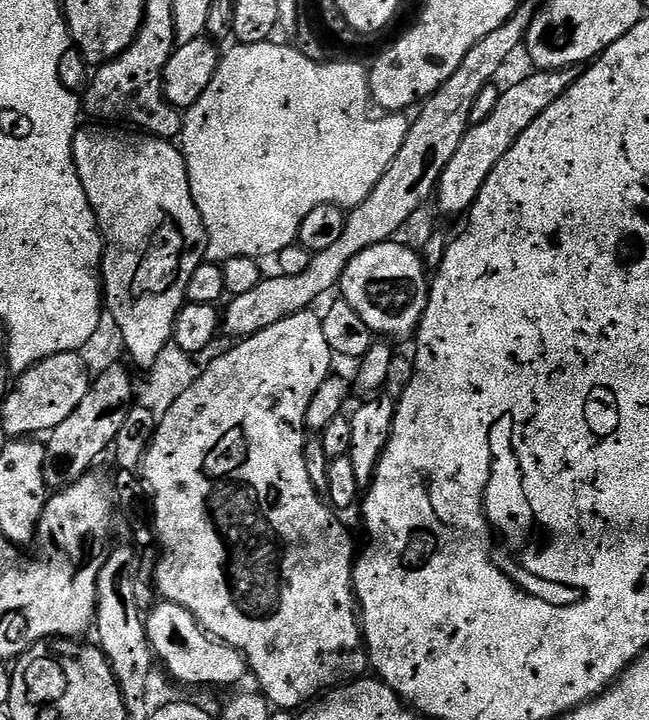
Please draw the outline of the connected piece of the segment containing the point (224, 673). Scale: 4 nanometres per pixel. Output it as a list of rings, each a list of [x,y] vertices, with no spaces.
[[[160,602],[160,605],[146,616],[148,641],[157,661],[168,667],[168,672],[184,684],[236,684],[249,671],[246,657],[237,650],[208,635],[200,623],[177,604]]]

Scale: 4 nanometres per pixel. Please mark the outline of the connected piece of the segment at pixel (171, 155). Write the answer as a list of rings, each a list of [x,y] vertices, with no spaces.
[[[92,126],[96,128],[81,127],[76,133],[72,143],[72,157],[78,170],[78,178],[82,178],[82,190],[86,190],[86,198],[90,198],[90,206],[96,215],[96,221],[100,223],[100,234],[104,238],[104,255],[102,257],[102,292],[106,297],[106,312],[112,315],[111,323],[118,330],[122,330],[125,348],[129,359],[132,358],[144,370],[151,369],[160,352],[167,347],[172,340],[172,332],[176,329],[176,319],[184,309],[188,300],[188,287],[190,278],[194,278],[194,270],[198,270],[200,264],[205,263],[208,254],[208,231],[202,222],[202,214],[194,202],[194,194],[190,190],[190,178],[188,167],[184,161],[184,153],[173,141],[160,140],[156,136],[147,134],[128,134],[132,136],[115,136],[112,131],[104,126]]]

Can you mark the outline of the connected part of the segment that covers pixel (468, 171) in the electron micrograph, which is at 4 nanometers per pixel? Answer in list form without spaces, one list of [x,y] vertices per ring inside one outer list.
[[[536,70],[533,73],[533,76],[510,85],[508,89],[505,87],[498,98],[494,114],[490,114],[486,122],[478,122],[469,127],[454,158],[450,160],[450,166],[446,166],[440,179],[438,200],[440,196],[442,211],[467,213],[478,198],[486,178],[490,178],[490,170],[494,170],[494,166],[502,162],[506,150],[510,150],[510,146],[518,142],[526,126],[530,126],[530,122],[534,122],[534,118],[538,118],[542,110],[546,110],[554,102],[558,102],[562,94],[566,94],[566,90],[577,78],[577,73],[572,70]]]

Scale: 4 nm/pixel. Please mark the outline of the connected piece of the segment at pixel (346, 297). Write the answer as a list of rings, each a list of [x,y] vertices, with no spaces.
[[[389,242],[362,250],[346,266],[338,285],[342,299],[358,312],[373,334],[408,336],[419,329],[428,305],[430,276],[421,253],[404,244]]]

